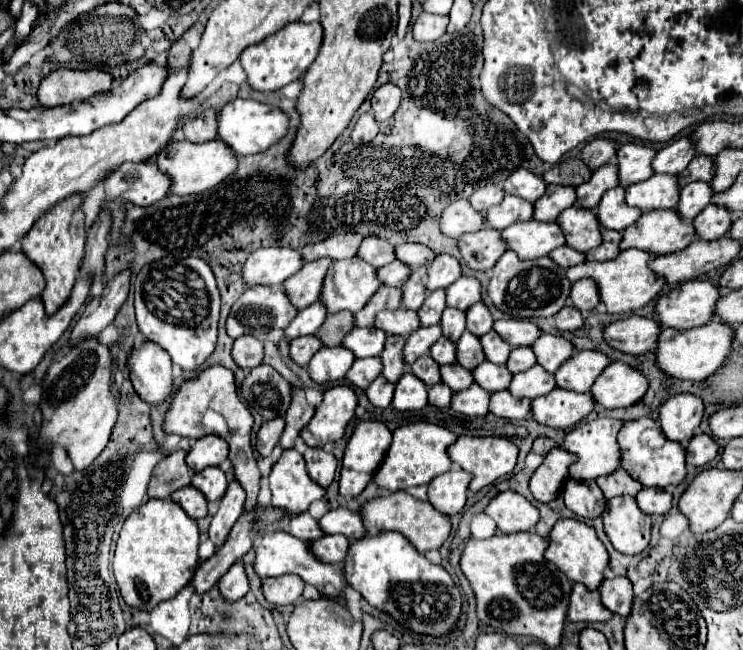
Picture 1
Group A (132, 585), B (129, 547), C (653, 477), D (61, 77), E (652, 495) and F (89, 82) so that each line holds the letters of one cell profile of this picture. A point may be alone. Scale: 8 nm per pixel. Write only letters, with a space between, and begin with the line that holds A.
A B
C
D F
E

